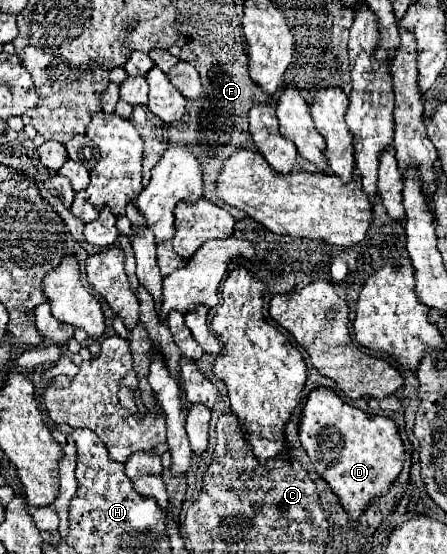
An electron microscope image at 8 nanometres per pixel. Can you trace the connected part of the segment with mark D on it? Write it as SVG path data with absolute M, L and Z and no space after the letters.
M327 386L307 394L299 418L299 440L317 474L339 496L353 524L371 500L393 484L403 468L403 442L395 422L385 416L373 418L371 414L345 404Z

